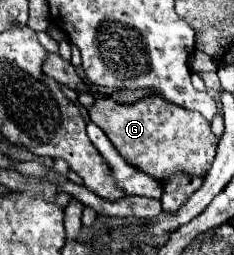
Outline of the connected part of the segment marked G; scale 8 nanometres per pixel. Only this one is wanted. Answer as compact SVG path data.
M151 95L145 97L137 103L117 103L113 99L97 99L95 105L89 109L91 121L95 125L99 125L105 135L109 137L109 141L113 143L113 147L119 151L119 155L133 167L141 169L143 173L151 175L157 181L169 181L171 175L175 173L187 173L187 175L197 175L203 177L207 173L207 167L211 167L213 157L215 157L215 145L217 145L217 137L211 131L211 123L207 119L203 119L203 115L199 115L197 111L187 111L175 103L169 103L167 99L161 99L159 95Z

